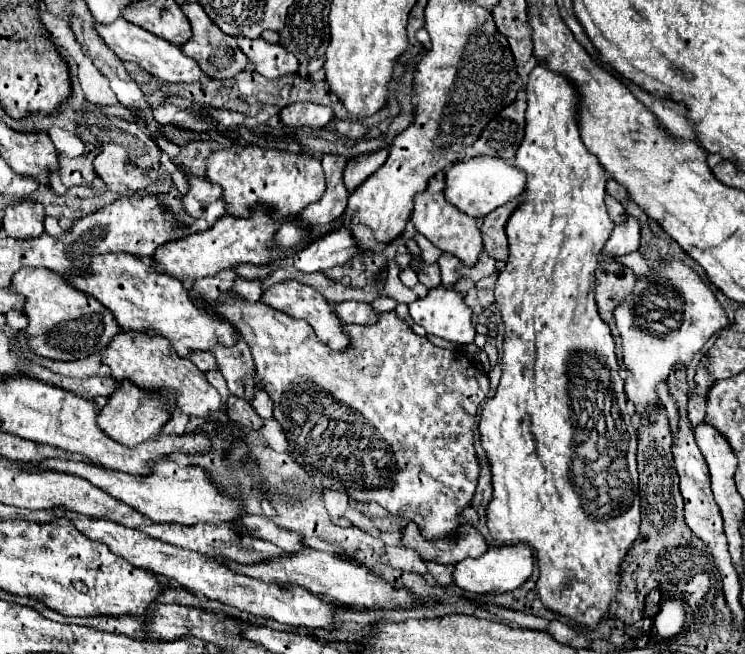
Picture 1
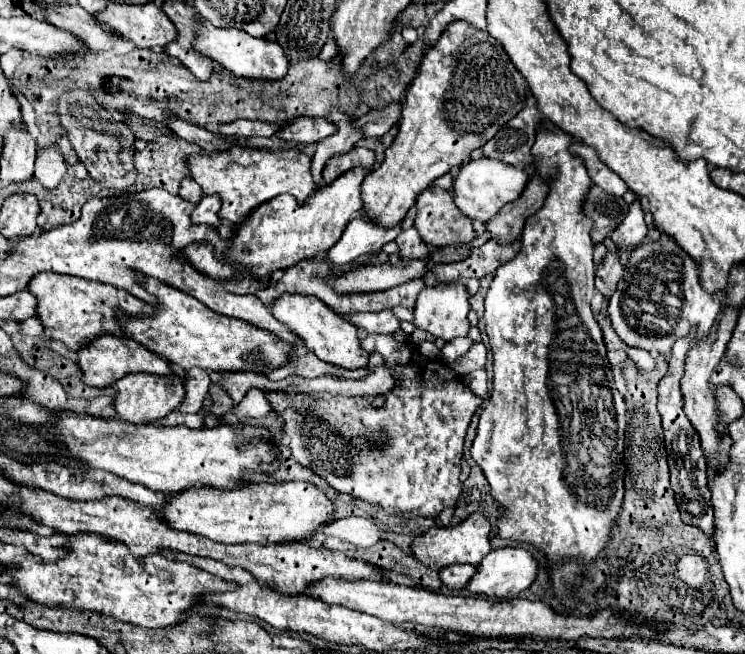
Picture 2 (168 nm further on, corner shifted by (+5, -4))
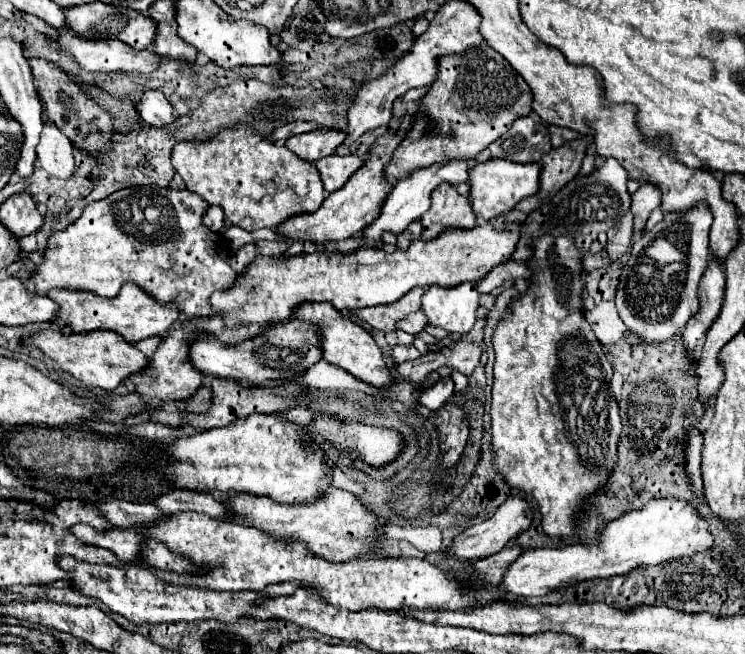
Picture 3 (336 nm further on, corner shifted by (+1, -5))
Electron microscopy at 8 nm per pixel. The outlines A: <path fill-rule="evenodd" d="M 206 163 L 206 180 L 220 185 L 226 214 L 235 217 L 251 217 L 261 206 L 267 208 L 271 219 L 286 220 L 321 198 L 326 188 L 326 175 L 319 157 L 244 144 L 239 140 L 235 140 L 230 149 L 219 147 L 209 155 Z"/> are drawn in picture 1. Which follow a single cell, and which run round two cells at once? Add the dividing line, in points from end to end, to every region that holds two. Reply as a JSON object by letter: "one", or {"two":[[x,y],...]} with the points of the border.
{"A":"one"}

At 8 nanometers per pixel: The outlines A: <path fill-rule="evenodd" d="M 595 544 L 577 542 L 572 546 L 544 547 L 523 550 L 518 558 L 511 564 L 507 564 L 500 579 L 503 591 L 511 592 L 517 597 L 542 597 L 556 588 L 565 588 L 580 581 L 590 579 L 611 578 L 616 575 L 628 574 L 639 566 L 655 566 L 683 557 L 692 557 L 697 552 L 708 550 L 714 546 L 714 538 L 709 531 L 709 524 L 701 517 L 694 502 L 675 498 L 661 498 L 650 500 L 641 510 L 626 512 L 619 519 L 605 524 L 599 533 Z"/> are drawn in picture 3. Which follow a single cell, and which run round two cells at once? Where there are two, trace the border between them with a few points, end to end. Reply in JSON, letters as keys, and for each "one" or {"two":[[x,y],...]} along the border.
{"A":"one"}

